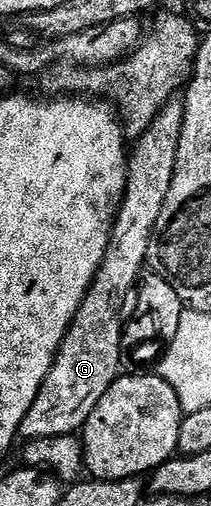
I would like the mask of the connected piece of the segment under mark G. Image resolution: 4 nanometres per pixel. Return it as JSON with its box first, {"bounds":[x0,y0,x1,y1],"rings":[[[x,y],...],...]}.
{"bounds":[20,96,185,442],"rings":[[[180,96],[170,97],[155,119],[136,138],[131,145],[129,170],[125,194],[117,207],[117,216],[113,218],[113,230],[109,236],[109,246],[105,252],[99,271],[93,276],[93,282],[87,294],[81,300],[79,311],[73,320],[73,326],[67,331],[63,343],[59,347],[57,357],[53,361],[51,371],[39,387],[39,395],[35,395],[35,403],[31,403],[31,411],[23,415],[20,436],[26,442],[47,439],[48,437],[68,437],[84,430],[85,420],[95,411],[99,399],[107,395],[107,391],[122,376],[121,361],[121,330],[123,328],[123,313],[121,304],[130,300],[135,286],[147,265],[151,235],[155,231],[155,223],[159,223],[159,211],[163,211],[163,203],[167,203],[167,191],[171,191],[171,179],[175,179],[175,159],[179,155],[179,135],[183,135],[183,119],[185,118],[185,103]]]}

